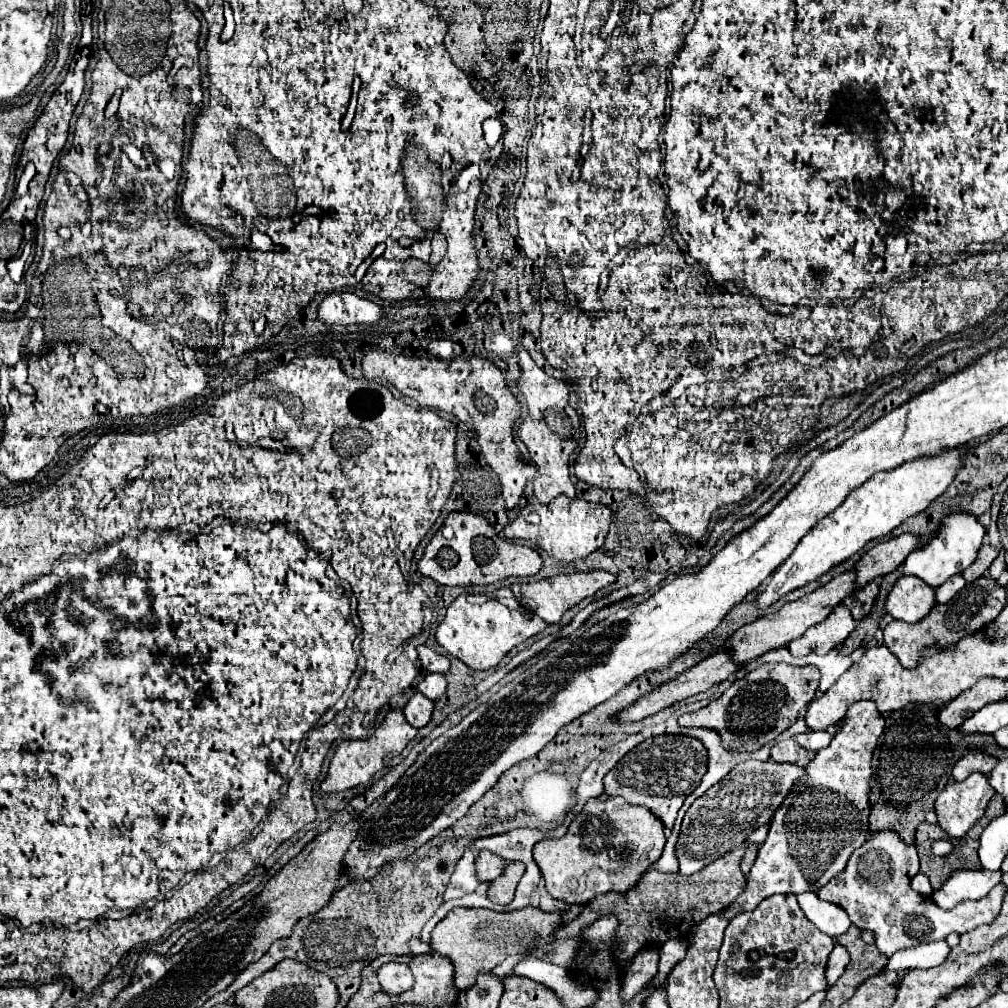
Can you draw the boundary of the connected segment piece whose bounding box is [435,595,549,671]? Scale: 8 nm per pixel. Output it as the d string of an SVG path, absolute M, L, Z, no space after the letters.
M459 595L447 609L447 615L439 625L435 637L447 653L461 659L471 669L483 671L497 667L513 647L525 643L527 639L531 639L547 627L549 625L537 615L525 615L519 609L509 609L497 599L491 599L483 605L471 605L465 601L465 595Z

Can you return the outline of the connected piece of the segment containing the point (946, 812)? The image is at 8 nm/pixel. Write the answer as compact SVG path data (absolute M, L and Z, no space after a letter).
M969 775L969 779L957 783L951 781L935 801L935 813L939 827L953 839L965 837L965 833L985 813L993 787L985 775Z

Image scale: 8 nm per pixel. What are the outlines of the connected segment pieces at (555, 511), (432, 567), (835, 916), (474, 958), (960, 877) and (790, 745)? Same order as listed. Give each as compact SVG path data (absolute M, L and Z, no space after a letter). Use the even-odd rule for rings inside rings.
M563 495L553 499L547 505L537 503L535 507L525 507L519 511L515 521L505 527L505 537L509 539L529 539L531 543L539 545L557 561L575 561L591 555L593 551L601 549L605 537L609 533L611 511L607 505L601 503L587 503L583 499L565 499Z
M449 513L445 523L439 527L439 531L433 535L429 547L425 549L423 559L419 561L419 571L425 577L435 579L441 585L451 587L467 587L467 585L491 585L497 581L503 581L507 577L531 577L539 573L543 567L543 559L535 549L513 545L505 539L501 539L495 529L489 525L489 521L475 513ZM441 547L451 547L459 555L459 563L451 569L443 569L437 563L437 555Z
M807 891L797 895L797 901L805 913L805 917L823 933L837 937L841 933L845 933L851 923L849 917L845 917L845 911L841 911L841 907L837 907L835 903L825 903L821 901L815 893Z
M525 907L521 911L497 913L491 909L453 909L433 929L431 947L435 953L451 959L455 967L455 985L465 991L477 981L479 973L487 973L505 961L509 955L525 955L537 947L555 941L557 929L563 925L565 909L541 911L537 907Z
M955 871L939 891L933 891L931 899L943 909L951 909L961 901L985 897L999 883L999 879L1001 871Z
M785 739L785 741L777 741L771 747L771 757L779 763L797 763L797 765L805 765L807 759L807 749L803 749L801 745L797 745L793 739Z

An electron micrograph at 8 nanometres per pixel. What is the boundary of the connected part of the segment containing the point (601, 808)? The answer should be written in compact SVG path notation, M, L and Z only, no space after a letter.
M589 799L561 839L545 839L533 847L545 887L553 899L585 905L601 893L633 889L665 847L661 821L643 807L629 807L625 799Z

